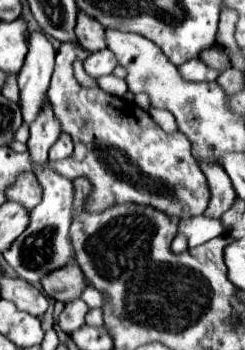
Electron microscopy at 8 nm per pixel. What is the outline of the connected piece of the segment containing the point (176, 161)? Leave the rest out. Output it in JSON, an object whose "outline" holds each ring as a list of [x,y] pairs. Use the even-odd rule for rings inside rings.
{"outline":[[[62,43],[62,47],[56,53],[56,67],[52,73],[48,97],[52,101],[56,119],[60,121],[62,133],[68,133],[74,141],[74,153],[72,157],[68,157],[68,161],[56,161],[52,169],[64,173],[64,177],[68,179],[88,177],[88,181],[92,183],[92,193],[88,199],[90,211],[102,211],[112,203],[142,203],[176,219],[180,217],[190,219],[204,215],[210,201],[210,189],[198,161],[190,153],[192,149],[190,139],[180,131],[164,133],[160,125],[156,125],[154,119],[144,109],[140,109],[130,101],[120,101],[118,97],[112,97],[106,91],[88,89],[80,85],[74,77],[74,61],[78,59],[84,61],[88,55],[90,53],[86,49],[72,43]]]}

